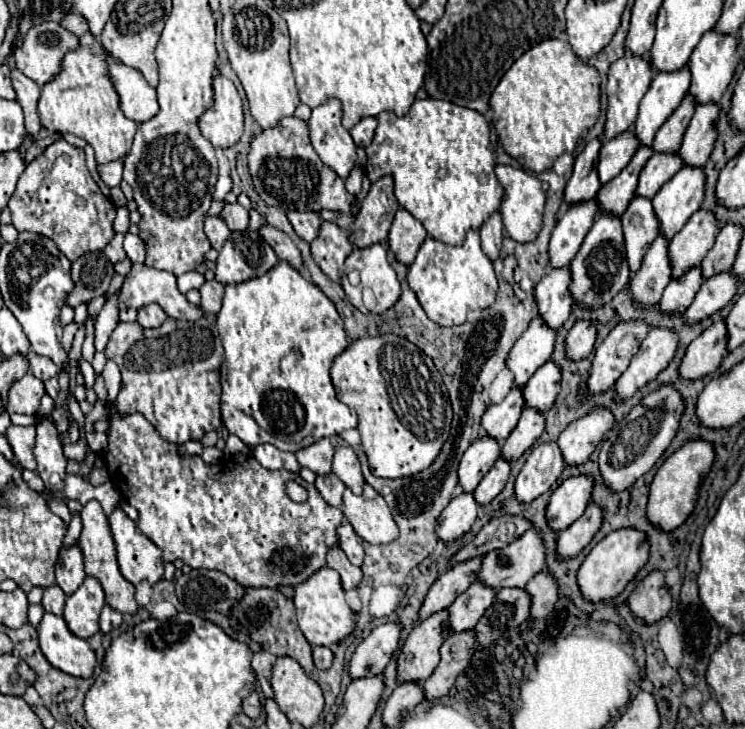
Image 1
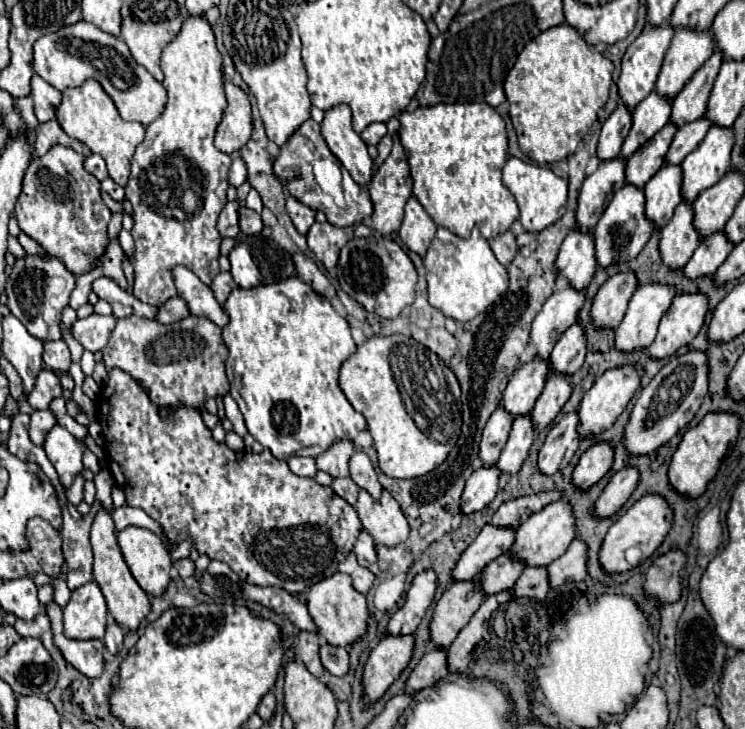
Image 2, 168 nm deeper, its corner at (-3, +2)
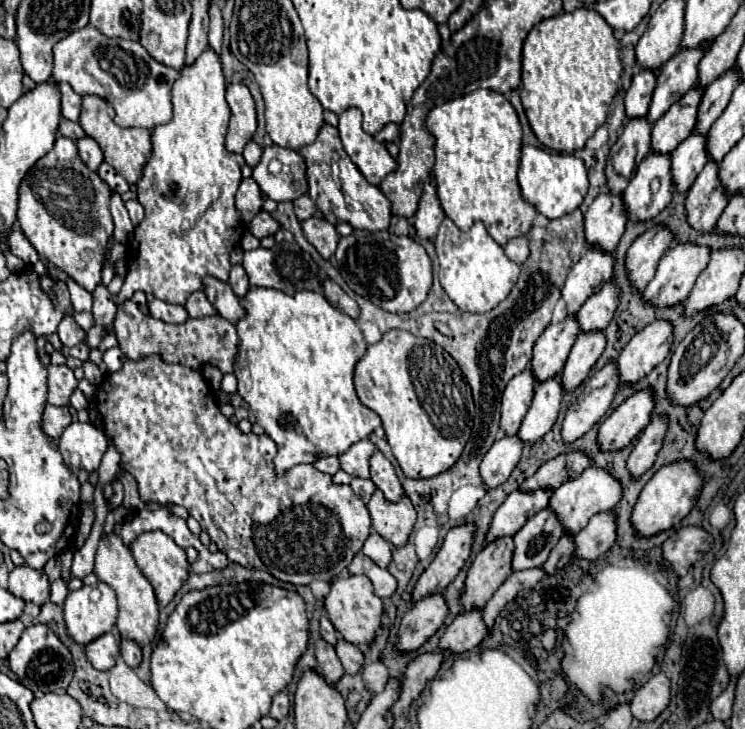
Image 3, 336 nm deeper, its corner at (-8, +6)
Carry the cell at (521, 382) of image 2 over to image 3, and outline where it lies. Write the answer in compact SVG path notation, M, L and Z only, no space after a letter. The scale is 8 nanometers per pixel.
M565 316L557 324L549 324L545 332L539 336L533 348L531 370L539 382L553 378L565 366L571 346L575 344L581 328L577 324L577 316Z

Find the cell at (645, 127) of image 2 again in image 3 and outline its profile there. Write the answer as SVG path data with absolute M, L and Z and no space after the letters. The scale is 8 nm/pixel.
M703 40L697 48L679 48L677 56L669 58L657 78L657 88L649 106L649 120L657 122L673 102L677 102L685 92L689 92L697 82L697 64L701 56L709 52L713 40Z

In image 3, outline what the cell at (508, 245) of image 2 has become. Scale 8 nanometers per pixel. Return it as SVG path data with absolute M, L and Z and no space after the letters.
M525 236L509 240L509 244L505 246L505 254L507 254L515 264L521 266L521 264L529 258L529 240L527 240Z

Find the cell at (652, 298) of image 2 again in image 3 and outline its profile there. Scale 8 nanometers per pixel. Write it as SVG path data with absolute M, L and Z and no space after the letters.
M681 242L675 244L659 262L655 278L647 284L647 288L643 290L643 296L647 302L655 304L655 306L673 306L681 300L685 300L689 296L689 292L693 290L693 284L697 280L697 276L707 268L711 258L711 248L709 246L699 246L693 242Z

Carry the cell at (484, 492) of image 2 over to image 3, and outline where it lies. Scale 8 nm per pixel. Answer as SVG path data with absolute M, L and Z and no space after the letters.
M503 436L499 438L483 456L481 462L481 478L485 480L485 484L489 488L495 488L499 484L503 484L509 474L513 472L513 468L517 466L519 458L523 452L523 442L519 440L519 436Z

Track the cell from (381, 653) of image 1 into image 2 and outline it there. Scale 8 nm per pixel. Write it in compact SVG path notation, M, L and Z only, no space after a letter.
M430 570L418 574L408 590L406 604L398 612L392 614L386 634L388 636L414 634L426 608L430 606L430 602L434 598L434 590L436 590L436 574Z

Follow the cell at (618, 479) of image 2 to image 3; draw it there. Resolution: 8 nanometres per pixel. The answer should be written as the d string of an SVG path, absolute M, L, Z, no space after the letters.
M657 414L651 418L651 422L641 432L641 436L639 436L629 460L627 460L627 468L633 478L639 478L643 472L647 472L653 466L657 452L661 450L665 432L667 432L667 424L669 424L667 416Z

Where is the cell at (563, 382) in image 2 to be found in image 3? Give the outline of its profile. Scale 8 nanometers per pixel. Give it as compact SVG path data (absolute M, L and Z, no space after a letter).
M581 332L571 348L571 354L565 362L565 368L561 372L563 388L567 392L575 390L587 376L601 352L605 350L605 332Z

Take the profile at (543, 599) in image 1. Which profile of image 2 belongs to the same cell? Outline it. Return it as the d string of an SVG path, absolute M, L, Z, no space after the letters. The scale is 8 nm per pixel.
M572 540L568 550L548 566L550 588L560 588L566 582L582 582L586 578L586 544Z

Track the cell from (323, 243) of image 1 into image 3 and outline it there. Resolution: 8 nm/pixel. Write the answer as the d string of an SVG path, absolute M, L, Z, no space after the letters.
M309 218L301 222L305 238L317 248L317 252L323 258L331 258L337 250L337 242L339 242L339 234L335 230L335 226L331 222L327 222L325 218Z

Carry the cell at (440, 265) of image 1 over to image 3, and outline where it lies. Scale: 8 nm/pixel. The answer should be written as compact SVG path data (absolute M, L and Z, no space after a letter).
M445 218L435 236L435 248L439 256L439 280L447 296L469 312L485 314L503 302L519 278L519 266L505 256L503 246L499 246L481 222L473 224L467 232L459 230L451 218Z

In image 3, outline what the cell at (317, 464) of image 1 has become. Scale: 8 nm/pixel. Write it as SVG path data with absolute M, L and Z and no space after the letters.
M361 440L353 444L345 454L339 456L341 468L355 478L369 478L369 460L375 450L377 446L371 440Z

